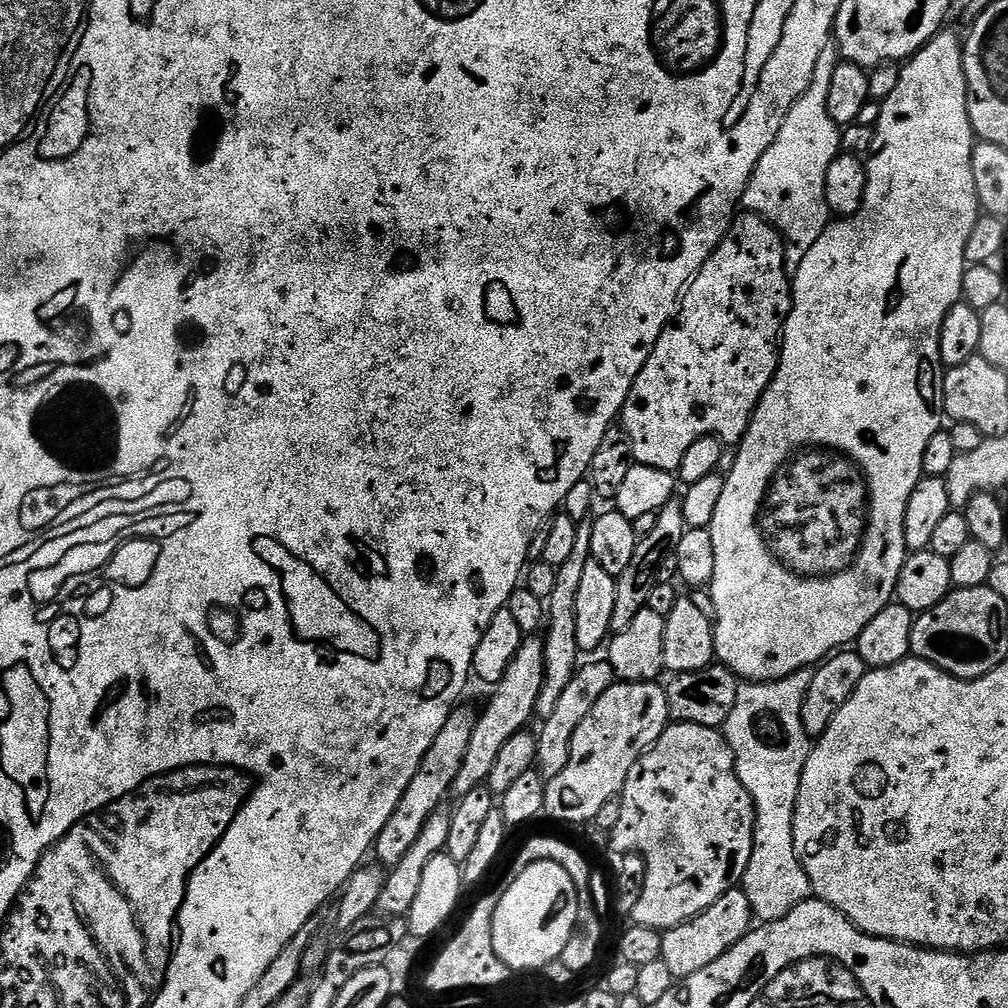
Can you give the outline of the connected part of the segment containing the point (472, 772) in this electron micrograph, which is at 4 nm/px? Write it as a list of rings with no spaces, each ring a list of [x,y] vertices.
[[[538,636],[525,637],[509,669],[495,685],[494,694],[485,712],[481,711],[476,717],[474,734],[470,734],[470,742],[466,746],[466,758],[462,758],[462,770],[458,770],[458,778],[452,787],[452,792],[457,797],[470,794],[470,790],[481,787],[487,781],[490,770],[494,770],[494,762],[498,759],[502,746],[506,746],[506,742],[510,742],[514,734],[525,731],[529,727],[528,719],[533,719],[535,715],[538,694],[541,693],[544,678],[543,639]]]

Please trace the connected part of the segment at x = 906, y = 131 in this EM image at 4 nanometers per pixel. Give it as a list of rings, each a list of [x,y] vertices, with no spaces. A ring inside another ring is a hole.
[[[944,30],[933,36],[915,56],[911,57],[911,59],[901,67],[898,86],[894,90],[894,94],[887,96],[887,98],[881,103],[881,116],[878,118],[874,127],[876,137],[872,143],[871,155],[869,155],[866,160],[868,181],[866,182],[866,190],[864,191],[864,201],[862,202],[862,206],[852,216],[833,219],[831,223],[829,223],[828,229],[822,234],[822,238],[818,238],[818,242],[814,242],[814,246],[810,246],[810,250],[806,250],[806,258],[802,258],[799,273],[791,277],[792,314],[786,318],[786,322],[784,323],[784,334],[782,337],[782,363],[777,366],[776,373],[770,382],[770,386],[764,391],[760,401],[756,403],[756,409],[752,415],[750,426],[746,430],[743,440],[740,441],[738,447],[735,449],[735,452],[737,451],[736,461],[733,462],[732,469],[730,469],[729,472],[726,472],[726,475],[724,476],[722,498],[718,498],[718,507],[714,509],[714,518],[710,525],[710,531],[714,538],[714,578],[710,585],[710,591],[712,594],[712,601],[714,602],[714,610],[716,611],[716,619],[714,621],[714,631],[716,634],[715,659],[719,661],[723,667],[730,669],[737,678],[744,682],[781,680],[803,668],[812,668],[813,666],[819,665],[837,650],[843,649],[845,646],[851,645],[855,642],[855,640],[857,640],[862,634],[862,630],[866,630],[866,626],[874,618],[874,614],[881,612],[887,604],[893,603],[896,595],[896,587],[898,586],[898,578],[902,574],[902,566],[904,565],[906,557],[909,555],[909,550],[906,546],[906,538],[904,537],[906,502],[910,502],[910,494],[914,494],[914,486],[918,486],[921,476],[924,475],[924,471],[922,470],[922,454],[926,454],[926,446],[929,444],[930,438],[934,438],[934,434],[941,431],[942,424],[940,424],[940,419],[943,421],[946,416],[944,411],[944,373],[946,369],[944,365],[940,363],[940,331],[942,330],[942,322],[946,318],[946,314],[955,304],[961,303],[964,294],[964,291],[962,290],[962,282],[964,281],[964,270],[966,267],[964,261],[966,258],[966,242],[969,241],[970,234],[973,233],[974,226],[982,215],[978,190],[974,186],[974,170],[972,169],[974,133],[972,130],[972,123],[968,117],[968,87],[966,86],[966,78],[964,77],[964,45],[962,43],[961,33],[959,36],[956,32],[948,31],[949,30]],[[864,467],[866,467],[868,473],[872,475],[873,510],[860,510],[860,500],[858,500],[858,498],[842,496],[846,490],[850,490],[848,482],[852,482],[850,472],[846,474],[844,470],[848,470],[848,468]]]

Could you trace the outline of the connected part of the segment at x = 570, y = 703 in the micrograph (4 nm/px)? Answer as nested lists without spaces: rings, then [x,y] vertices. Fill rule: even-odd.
[[[607,659],[592,660],[589,664],[584,662],[577,667],[576,673],[570,678],[570,683],[566,685],[566,690],[562,690],[554,711],[550,713],[550,718],[543,720],[539,725],[540,732],[535,733],[536,762],[534,768],[545,781],[558,778],[558,774],[562,774],[566,762],[570,762],[570,742],[574,738],[574,730],[582,726],[582,718],[586,718],[586,714],[594,710],[594,702],[598,702],[598,698],[606,694],[606,690],[610,690],[610,686],[615,683],[617,683],[617,678],[614,670],[608,665]]]

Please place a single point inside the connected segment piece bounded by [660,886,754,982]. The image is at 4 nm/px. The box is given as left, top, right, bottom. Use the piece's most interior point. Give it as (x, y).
(686, 948)

